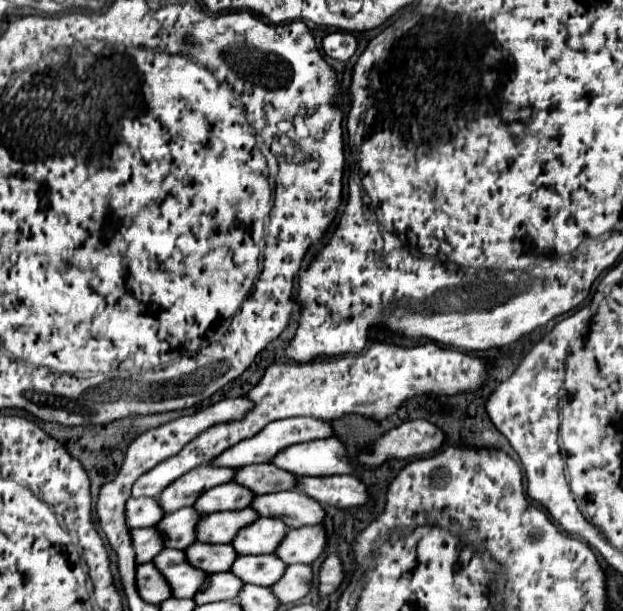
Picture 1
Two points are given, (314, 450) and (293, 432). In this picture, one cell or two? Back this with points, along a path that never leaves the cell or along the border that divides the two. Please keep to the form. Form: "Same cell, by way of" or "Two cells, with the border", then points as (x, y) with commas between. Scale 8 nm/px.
Two cells, with the border (270, 462), (285, 447), (334, 436)

